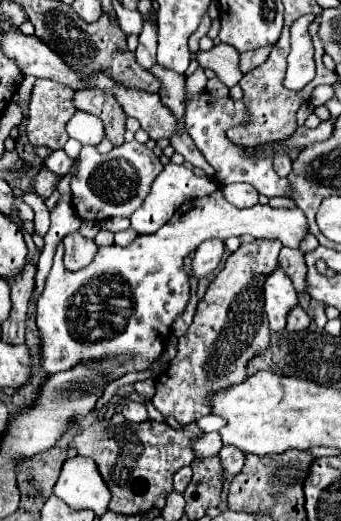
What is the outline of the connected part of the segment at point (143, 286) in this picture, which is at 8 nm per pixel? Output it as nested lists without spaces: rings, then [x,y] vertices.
[[[220,190],[212,192],[212,196],[196,198],[184,202],[168,224],[164,224],[154,234],[136,236],[128,246],[106,246],[98,248],[94,262],[82,270],[70,272],[64,268],[62,256],[64,246],[56,246],[54,264],[50,274],[46,276],[44,290],[38,296],[38,330],[42,334],[42,368],[46,372],[62,372],[70,370],[80,362],[102,362],[108,358],[118,358],[122,354],[130,354],[132,358],[124,362],[124,368],[110,368],[110,374],[106,370],[100,370],[100,374],[112,382],[128,372],[142,372],[152,366],[152,362],[162,354],[164,350],[164,330],[172,326],[174,318],[180,316],[188,304],[190,298],[190,278],[184,272],[182,264],[184,258],[196,250],[204,240],[218,238],[226,240],[230,236],[244,236],[250,234],[252,238],[260,240],[278,240],[282,246],[298,248],[302,238],[308,232],[308,222],[304,212],[300,208],[272,208],[268,204],[254,204],[252,208],[232,208],[222,196]]]

